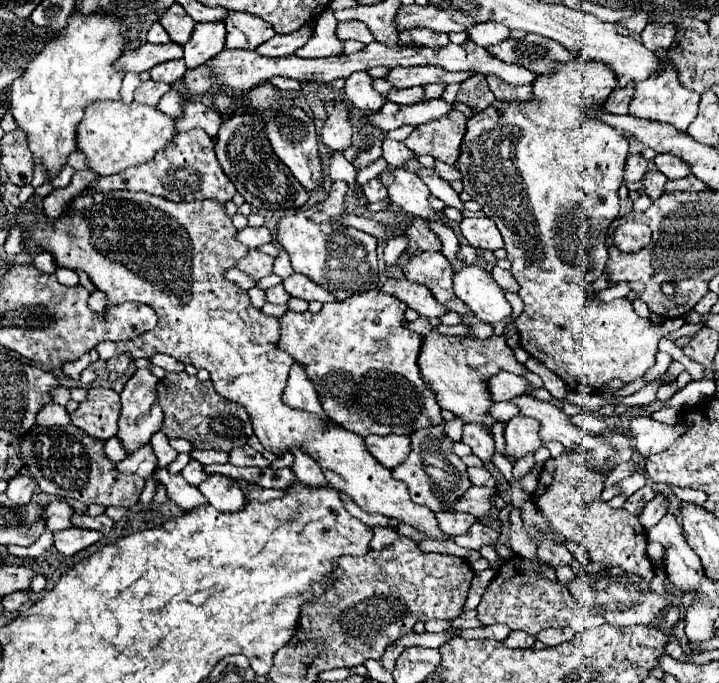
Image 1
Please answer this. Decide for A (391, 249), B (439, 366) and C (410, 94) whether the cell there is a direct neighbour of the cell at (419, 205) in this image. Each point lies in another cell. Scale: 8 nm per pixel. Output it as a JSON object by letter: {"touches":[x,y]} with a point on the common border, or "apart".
{"A":"apart","B":"apart","C":"apart"}

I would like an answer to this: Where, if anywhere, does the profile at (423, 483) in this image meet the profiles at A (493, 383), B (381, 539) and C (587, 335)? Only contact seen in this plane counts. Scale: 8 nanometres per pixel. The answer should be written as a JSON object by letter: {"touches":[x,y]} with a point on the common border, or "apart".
{"A":"apart","B":"apart","C":"apart"}

